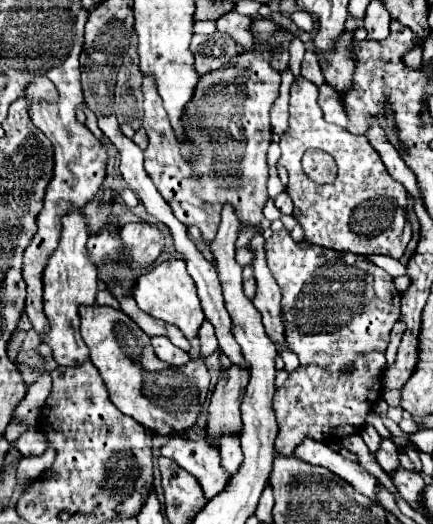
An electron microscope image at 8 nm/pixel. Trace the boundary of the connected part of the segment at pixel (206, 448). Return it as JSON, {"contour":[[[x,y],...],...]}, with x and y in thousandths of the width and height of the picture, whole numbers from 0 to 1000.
{"contour":[[[404,828],[367,855],[367,863],[372,870],[395,874],[418,893],[455,908],[478,954],[506,943],[529,916],[529,908],[510,897],[506,859],[492,859],[492,851],[483,851],[469,836],[436,840]]]}

